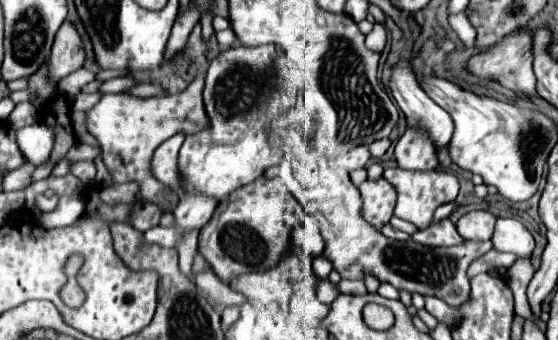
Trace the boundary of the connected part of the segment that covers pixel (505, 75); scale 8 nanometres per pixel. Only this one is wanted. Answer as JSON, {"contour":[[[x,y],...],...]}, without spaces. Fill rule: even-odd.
{"contour":[[[513,31],[507,37],[501,39],[497,47],[493,47],[487,53],[481,53],[469,61],[469,71],[483,79],[497,79],[501,85],[505,85],[515,95],[533,95],[537,79],[533,75],[533,39],[527,33]]]}

